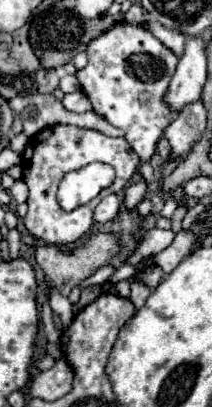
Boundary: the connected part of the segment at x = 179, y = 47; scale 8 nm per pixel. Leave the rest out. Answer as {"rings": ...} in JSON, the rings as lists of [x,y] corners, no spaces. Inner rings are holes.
{"rings":[[[156,20],[148,22],[146,28],[148,28],[148,30],[166,46],[166,48],[170,48],[178,58],[184,54],[184,46],[186,46],[184,39],[186,36],[182,36],[182,34],[176,32],[176,30],[168,30],[168,28],[160,26],[160,22],[156,22]]]}

